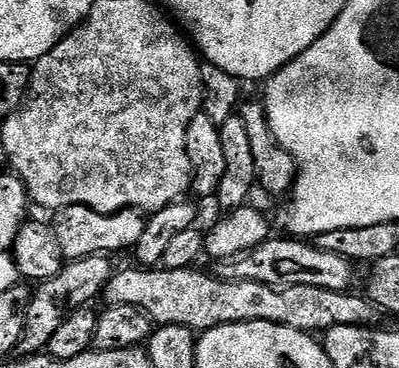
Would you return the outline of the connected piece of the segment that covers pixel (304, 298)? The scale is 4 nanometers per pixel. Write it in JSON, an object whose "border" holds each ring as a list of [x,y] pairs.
{"border":[[[161,267],[119,268],[114,278],[106,285],[104,301],[106,305],[127,305],[140,307],[150,316],[155,326],[179,325],[195,331],[215,329],[217,325],[231,325],[241,321],[267,321],[277,325],[287,325],[293,329],[325,331],[333,325],[370,325],[373,322],[376,306],[365,296],[357,297],[354,291],[341,293],[328,291],[324,287],[304,285],[265,285],[259,281],[225,281],[221,275],[201,273],[201,268],[163,269]]]}

